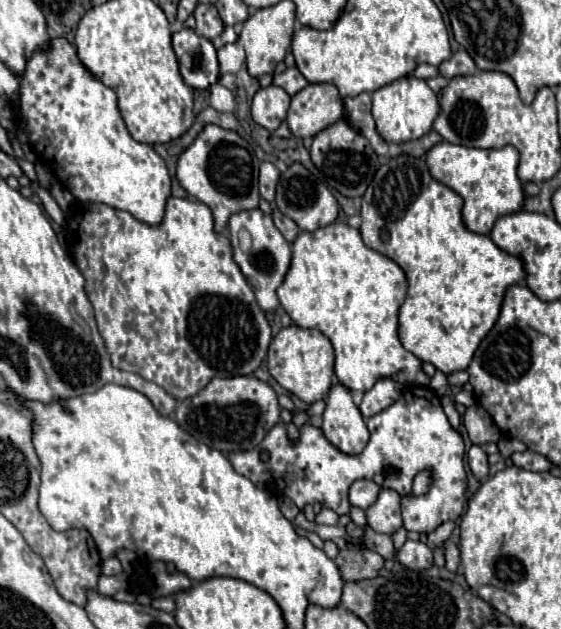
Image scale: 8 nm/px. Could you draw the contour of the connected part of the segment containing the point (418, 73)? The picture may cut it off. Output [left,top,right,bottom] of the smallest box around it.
[407,65,439,79]

